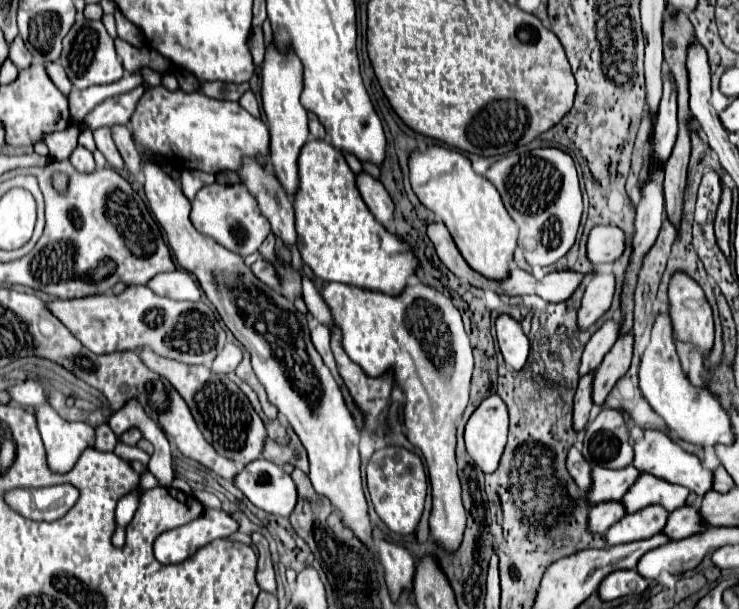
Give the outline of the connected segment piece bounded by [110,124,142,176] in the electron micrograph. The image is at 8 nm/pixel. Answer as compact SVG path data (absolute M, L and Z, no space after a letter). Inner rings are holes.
M116 124L116 128L110 128L112 130L112 138L126 162L126 166L130 168L130 172L136 176L140 172L140 154L134 146L134 140L132 140L132 134L128 130L128 126L122 126L122 124Z

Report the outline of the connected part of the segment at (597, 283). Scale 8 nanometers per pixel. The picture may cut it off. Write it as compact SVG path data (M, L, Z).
M596 272L582 296L582 306L578 310L578 324L582 330L590 328L612 304L616 278L612 272Z

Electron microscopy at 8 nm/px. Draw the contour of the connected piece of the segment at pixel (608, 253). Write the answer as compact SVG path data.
M594 226L588 236L588 258L594 264L616 262L626 248L626 234L618 226Z

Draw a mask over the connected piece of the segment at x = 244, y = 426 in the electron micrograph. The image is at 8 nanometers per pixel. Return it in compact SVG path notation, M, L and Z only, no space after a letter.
M146 348L140 350L140 358L152 372L166 378L180 392L180 396L188 404L200 432L214 446L214 450L218 454L222 454L242 466L260 458L264 438L266 438L266 428L264 428L260 416L254 412L248 398L244 396L244 392L228 376L214 374L206 366L190 366L190 364L182 364L176 360L166 360Z

